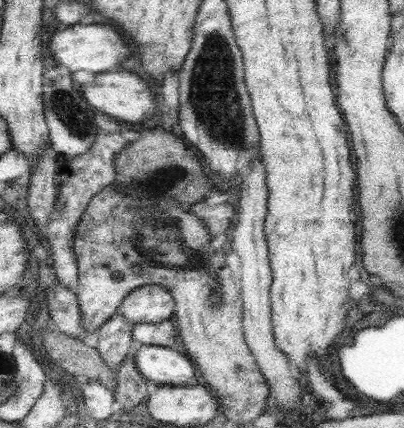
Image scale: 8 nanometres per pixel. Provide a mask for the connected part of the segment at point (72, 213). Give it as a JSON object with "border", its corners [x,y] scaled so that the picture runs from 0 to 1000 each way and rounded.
{"border":[[[238,306],[238,320],[213,355],[158,369],[163,383],[149,402],[149,432],[139,465],[134,465],[134,488],[116,512],[114,554],[124,570],[124,600],[119,603],[121,614],[129,612],[124,624],[134,626],[144,664],[173,680],[183,682],[191,668],[191,621],[181,586],[183,535],[223,463],[280,425],[287,411],[282,360],[302,350],[304,341],[312,341],[312,327],[292,308]]]}

